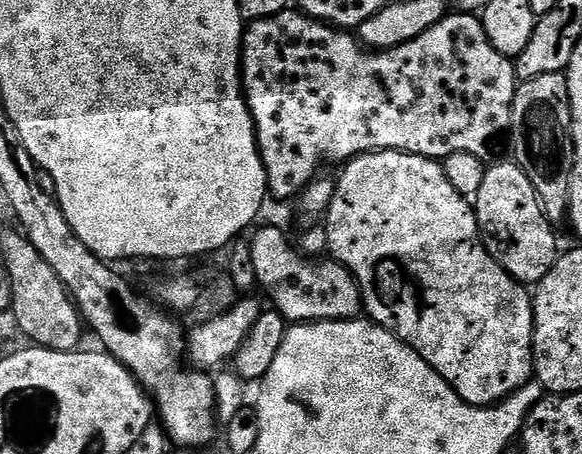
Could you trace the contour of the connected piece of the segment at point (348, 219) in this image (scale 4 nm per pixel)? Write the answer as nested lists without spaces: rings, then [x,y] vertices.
[[[380,150],[377,154],[359,154],[343,167],[340,178],[335,179],[334,196],[326,213],[328,228],[327,253],[344,265],[356,278],[360,289],[360,300],[367,317],[376,325],[386,328],[394,336],[414,348],[458,392],[458,396],[471,406],[494,406],[508,398],[515,390],[521,390],[527,382],[533,381],[532,337],[534,336],[533,295],[523,282],[517,282],[495,260],[488,255],[484,239],[480,236],[480,225],[476,219],[473,203],[460,194],[446,180],[443,165],[435,158],[423,158],[417,154],[403,154],[397,150]]]

